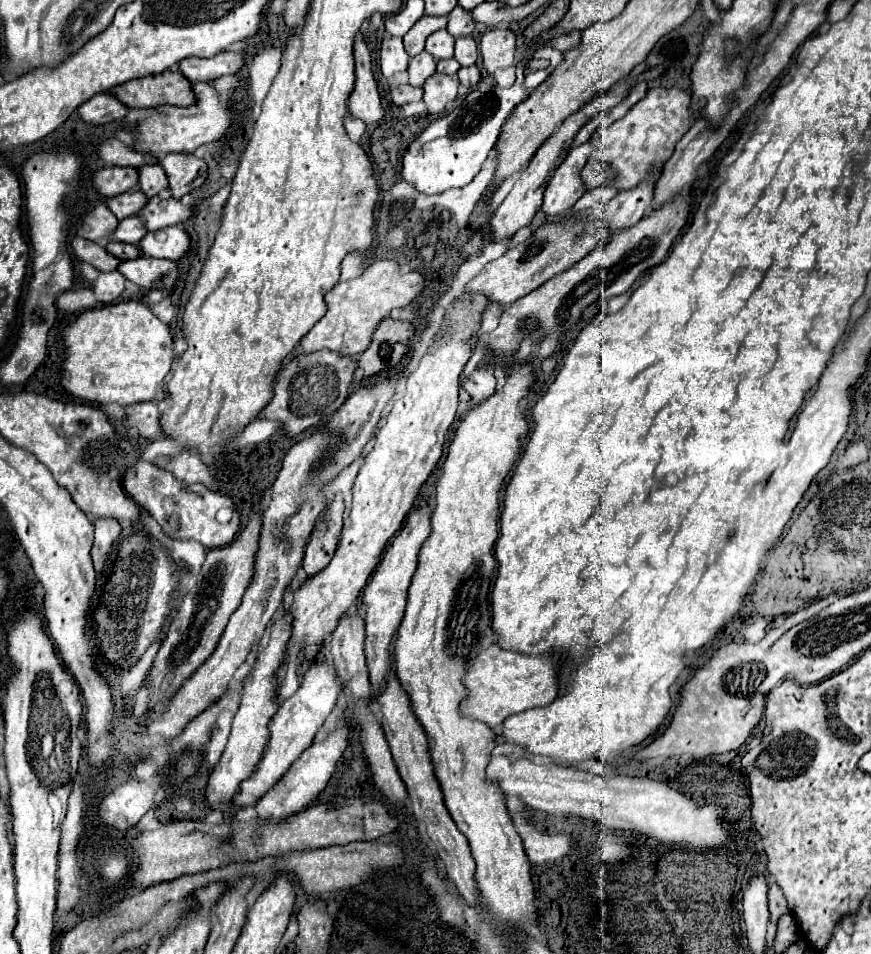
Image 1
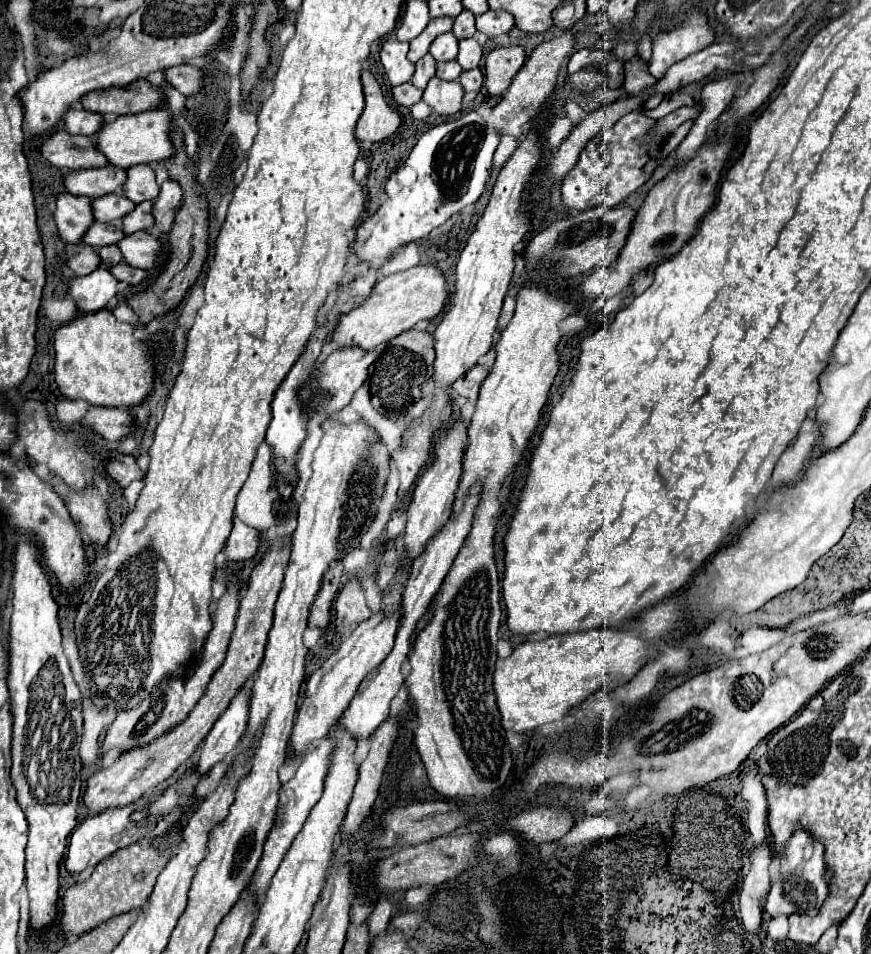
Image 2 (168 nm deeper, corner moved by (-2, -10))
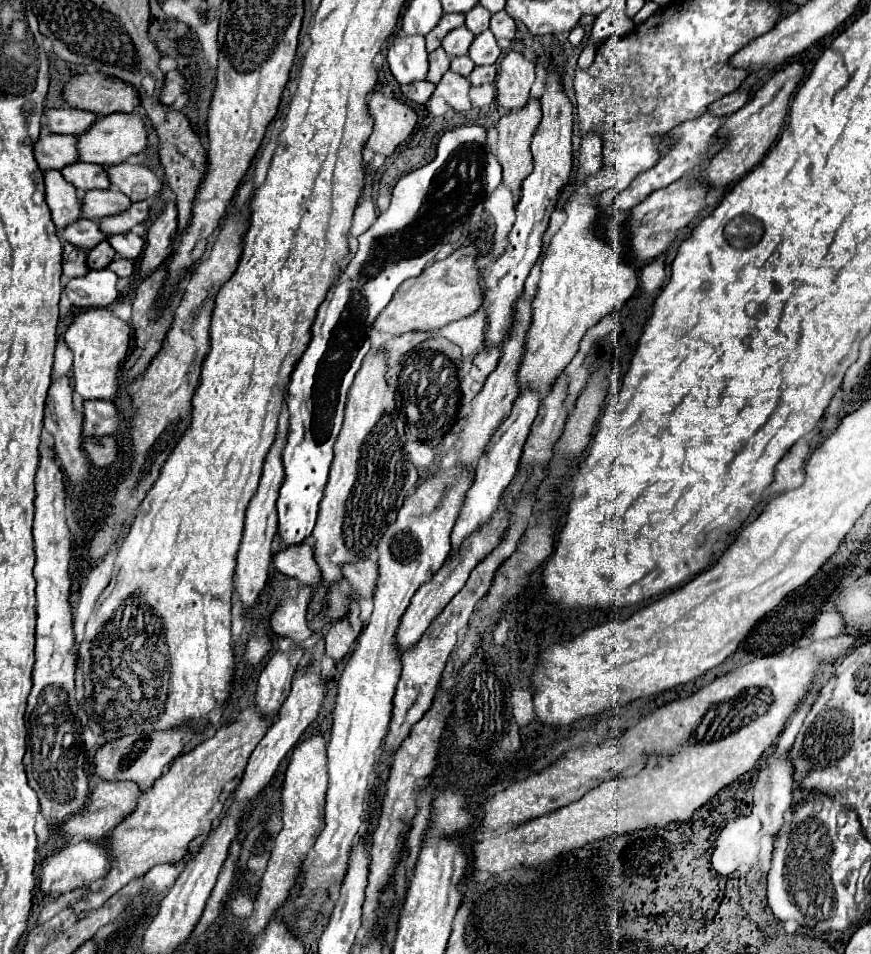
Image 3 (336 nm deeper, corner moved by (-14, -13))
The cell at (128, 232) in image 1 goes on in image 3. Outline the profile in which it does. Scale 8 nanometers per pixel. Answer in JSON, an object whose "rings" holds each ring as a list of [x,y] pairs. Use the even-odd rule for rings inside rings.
{"rings":[[[80,218],[78,222],[72,222],[70,226],[66,226],[66,230],[60,232],[62,240],[80,246],[80,248],[94,248],[98,242],[106,240],[106,234],[98,228],[98,222]]]}

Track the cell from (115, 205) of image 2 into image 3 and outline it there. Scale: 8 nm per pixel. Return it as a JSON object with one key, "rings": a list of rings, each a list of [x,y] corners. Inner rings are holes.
{"rings":[[[116,188],[90,190],[82,194],[82,216],[84,218],[106,218],[118,212],[124,212],[130,206],[130,198]]]}

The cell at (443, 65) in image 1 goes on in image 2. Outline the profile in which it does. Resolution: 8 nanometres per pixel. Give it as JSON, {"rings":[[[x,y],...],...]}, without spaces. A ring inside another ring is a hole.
{"rings":[[[448,61],[448,63],[438,63],[438,71],[436,77],[446,79],[446,81],[456,81],[462,73],[462,67],[456,61]]]}

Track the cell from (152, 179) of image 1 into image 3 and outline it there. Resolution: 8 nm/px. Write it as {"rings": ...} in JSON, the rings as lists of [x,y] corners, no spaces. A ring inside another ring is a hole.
{"rings":[[[114,164],[104,166],[110,182],[118,186],[132,202],[148,200],[160,192],[160,180],[146,168],[146,166],[132,166],[132,164]]]}

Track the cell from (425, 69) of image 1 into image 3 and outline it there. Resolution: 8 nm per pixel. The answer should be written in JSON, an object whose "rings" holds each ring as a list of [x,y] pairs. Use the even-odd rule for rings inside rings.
{"rings":[[[440,46],[438,50],[434,50],[434,52],[428,54],[428,62],[430,62],[430,70],[428,70],[426,80],[432,82],[432,84],[438,84],[440,78],[442,78],[442,76],[448,72],[448,68],[450,68],[450,58],[448,58],[448,54],[446,54],[446,52],[442,50],[442,46]]]}

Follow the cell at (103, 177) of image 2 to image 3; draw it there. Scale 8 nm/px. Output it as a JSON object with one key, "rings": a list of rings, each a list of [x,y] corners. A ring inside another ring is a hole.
{"rings":[[[72,162],[70,166],[60,170],[62,176],[74,184],[78,190],[98,190],[108,188],[110,180],[102,166],[98,164],[84,164],[84,162]]]}

